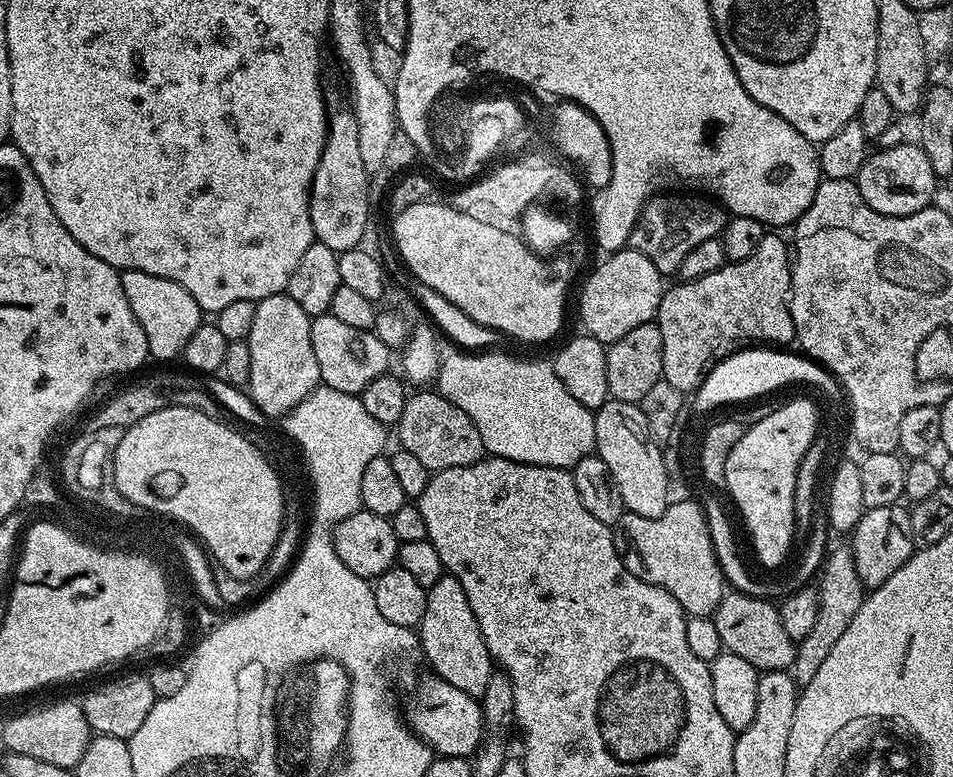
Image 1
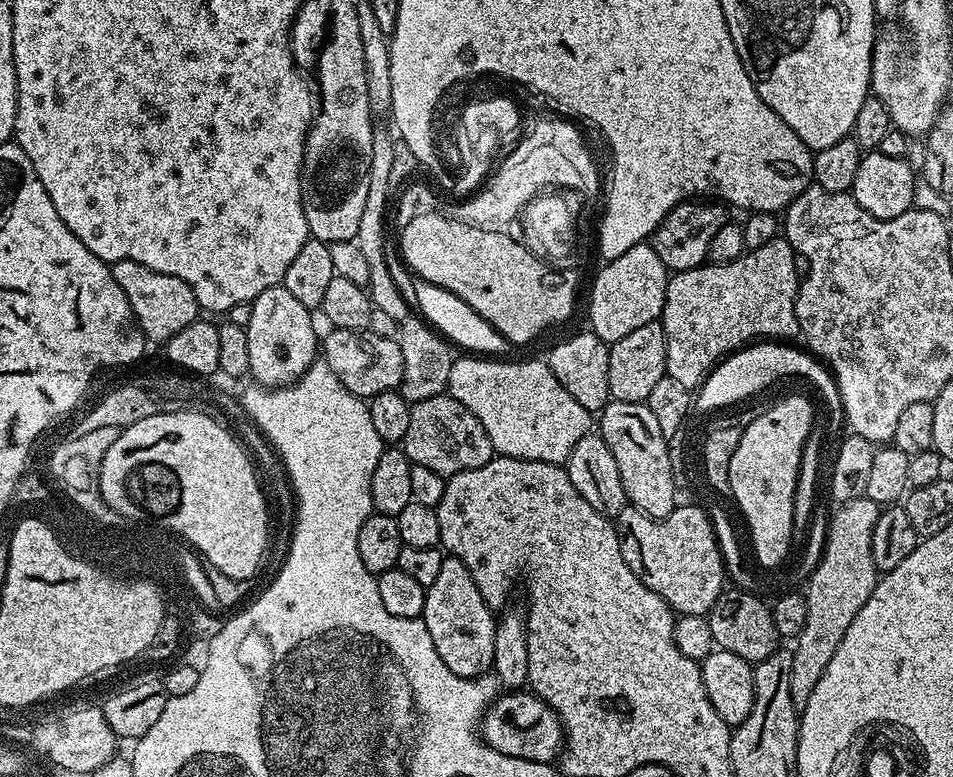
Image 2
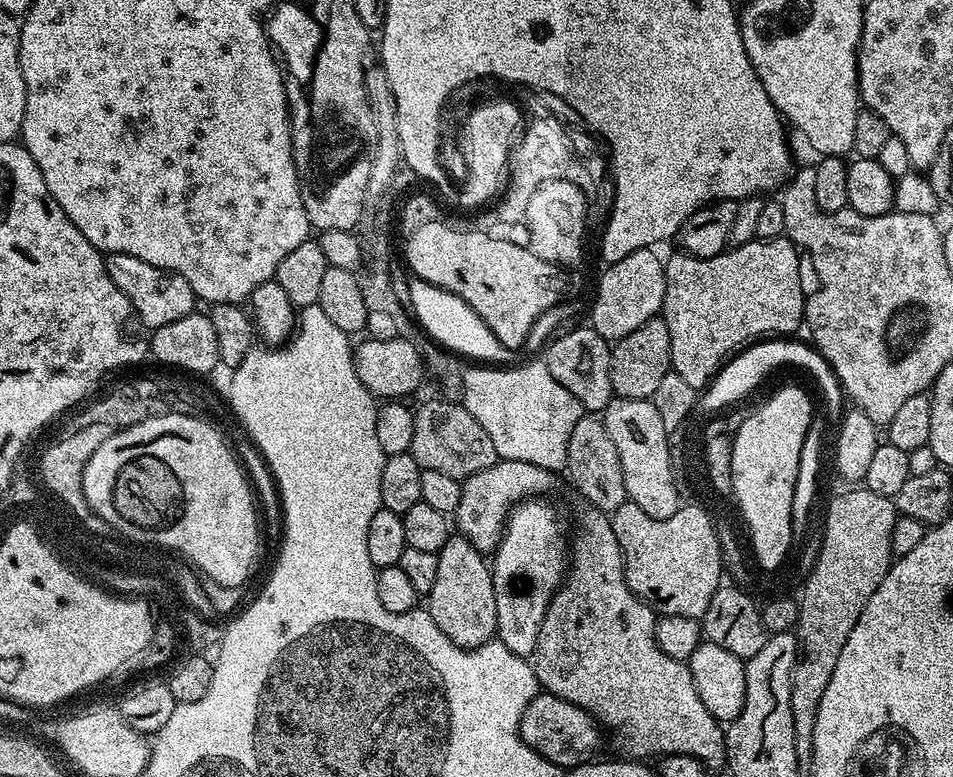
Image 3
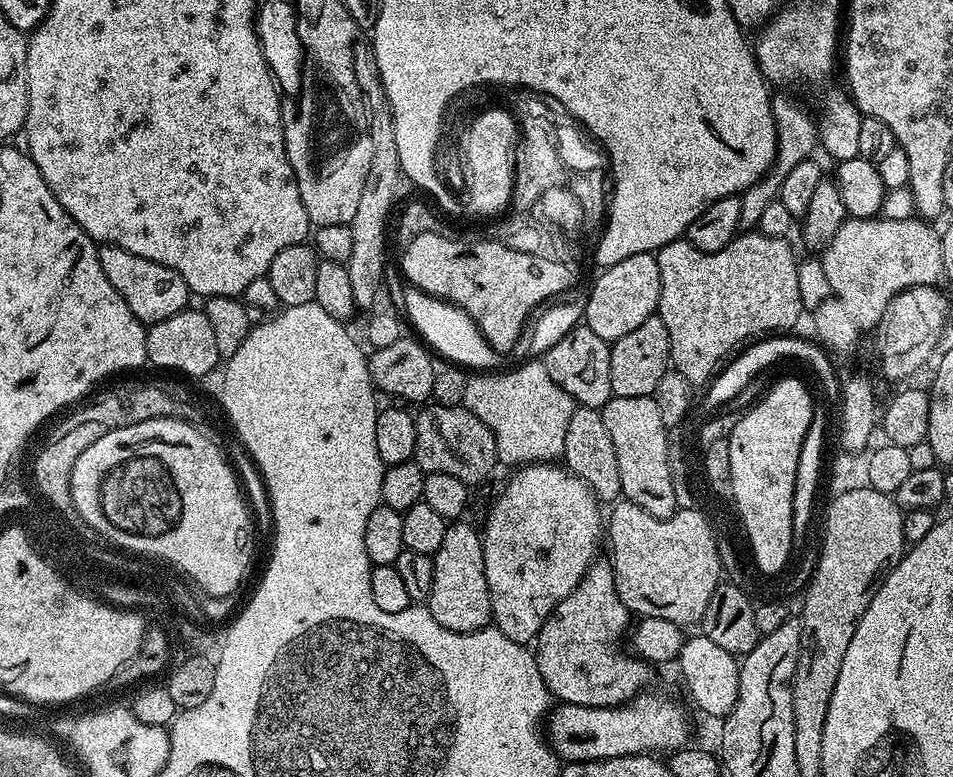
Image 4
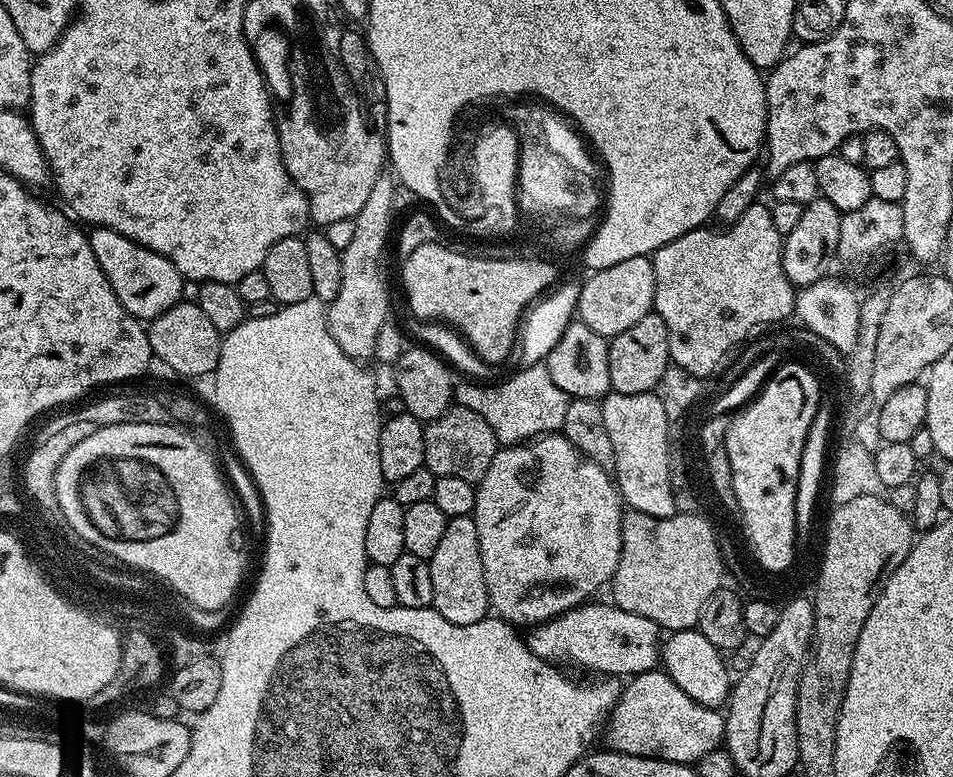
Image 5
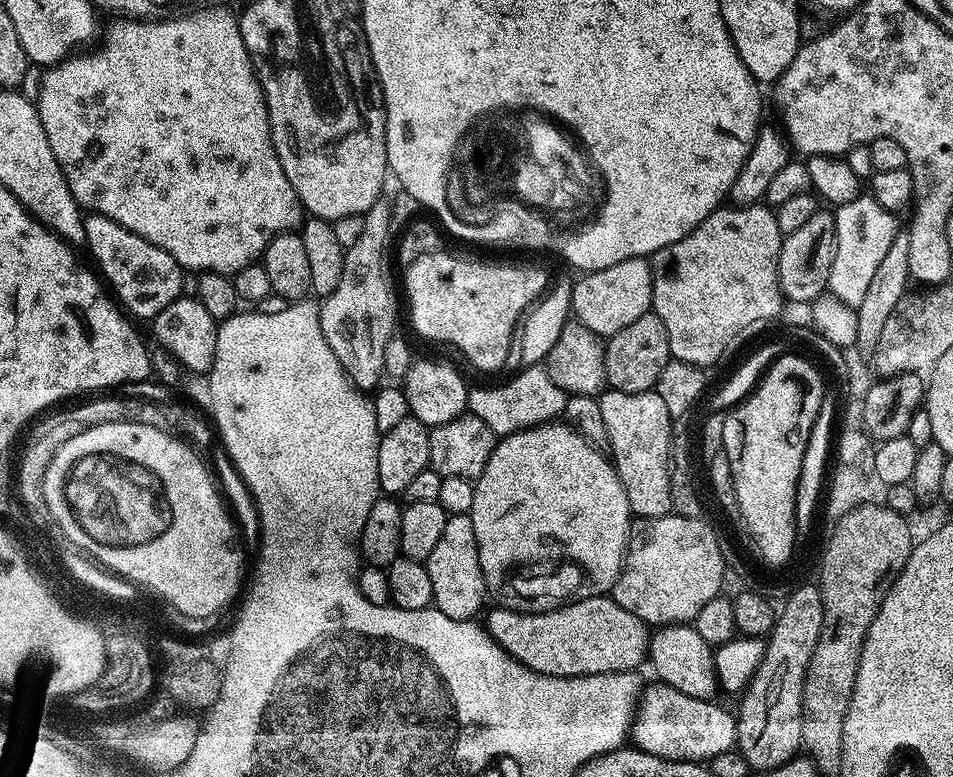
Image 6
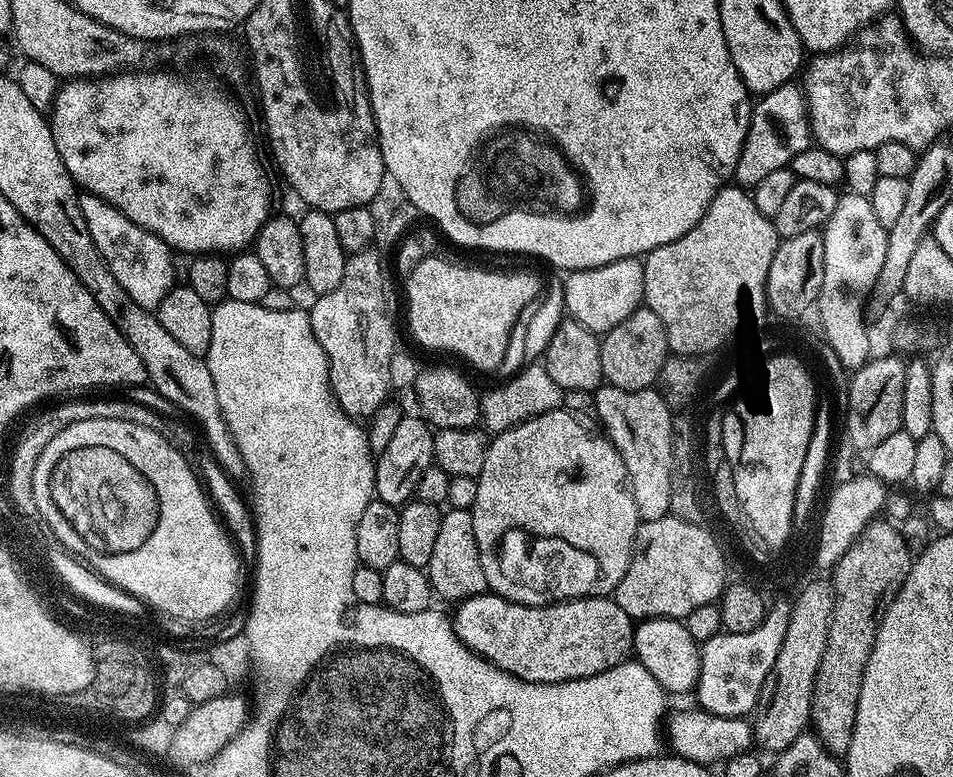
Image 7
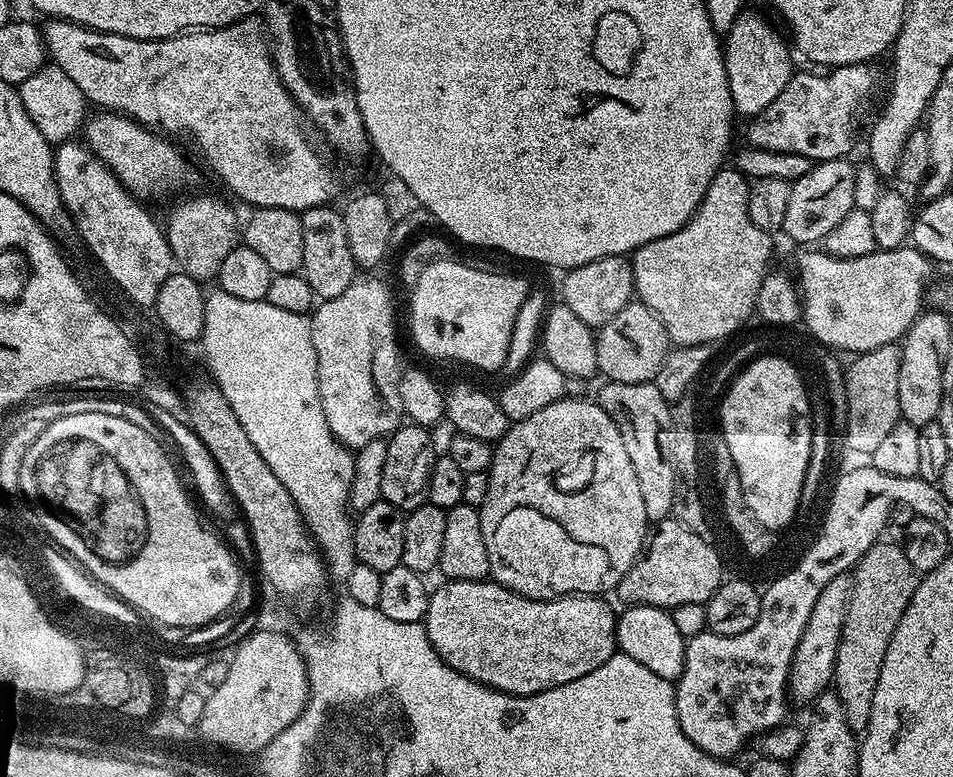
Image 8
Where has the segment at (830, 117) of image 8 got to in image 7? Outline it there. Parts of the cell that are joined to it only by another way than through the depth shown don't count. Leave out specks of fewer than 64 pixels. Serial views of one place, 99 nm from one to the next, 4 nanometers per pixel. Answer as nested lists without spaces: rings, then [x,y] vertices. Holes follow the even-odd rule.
[[[789,82],[778,86],[773,92],[765,92],[752,105],[748,133],[736,163],[735,183],[740,186],[755,186],[773,170],[789,167],[795,156],[802,154],[802,150],[813,147],[813,144],[814,133],[803,87],[799,83]]]

